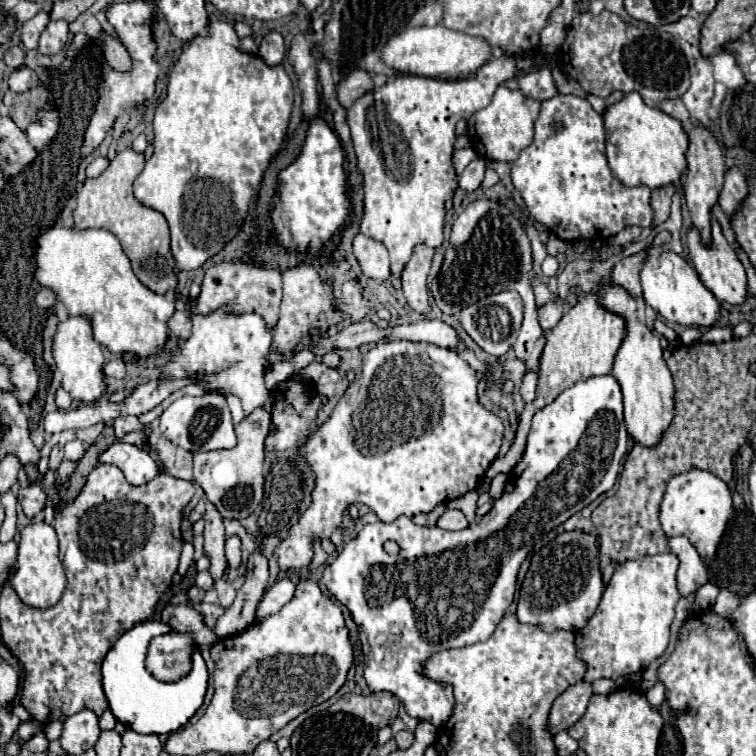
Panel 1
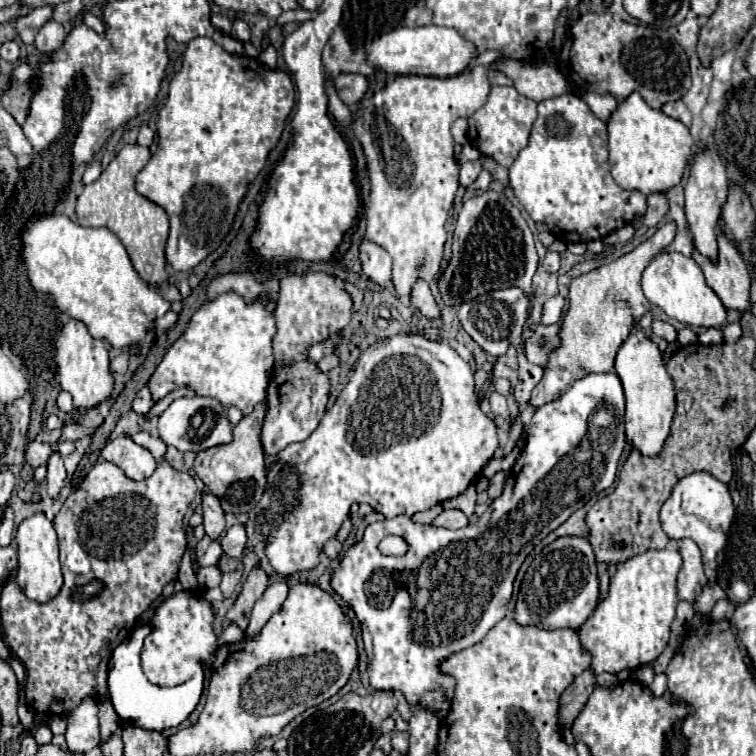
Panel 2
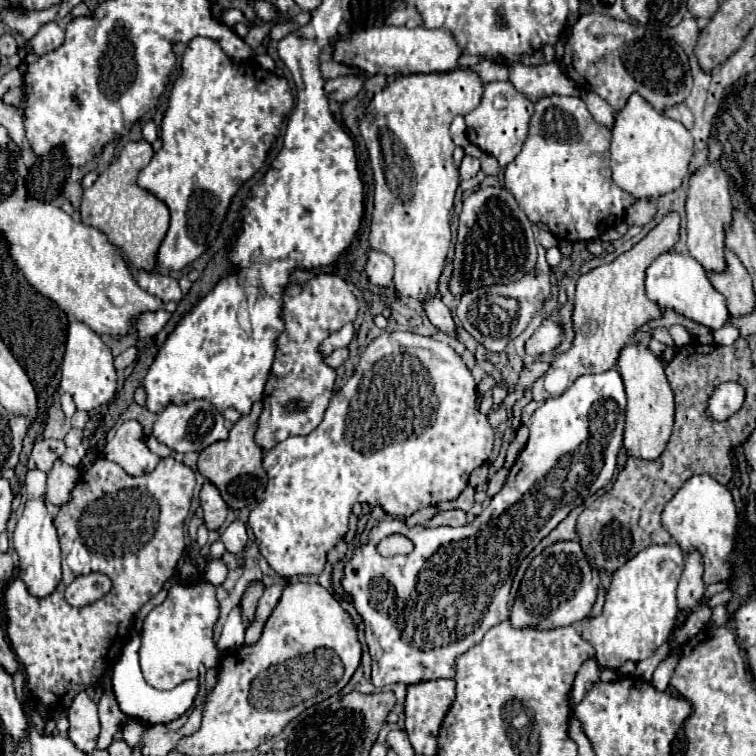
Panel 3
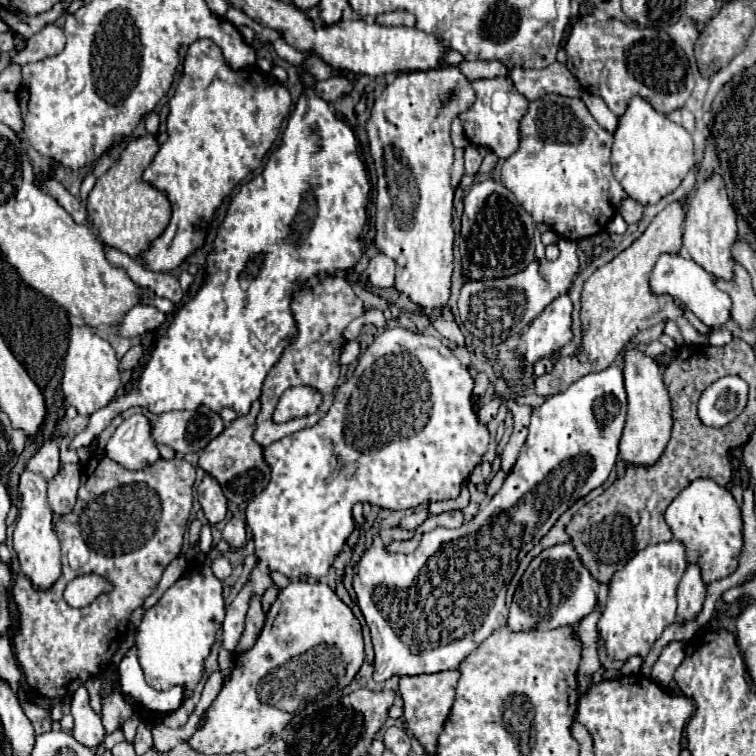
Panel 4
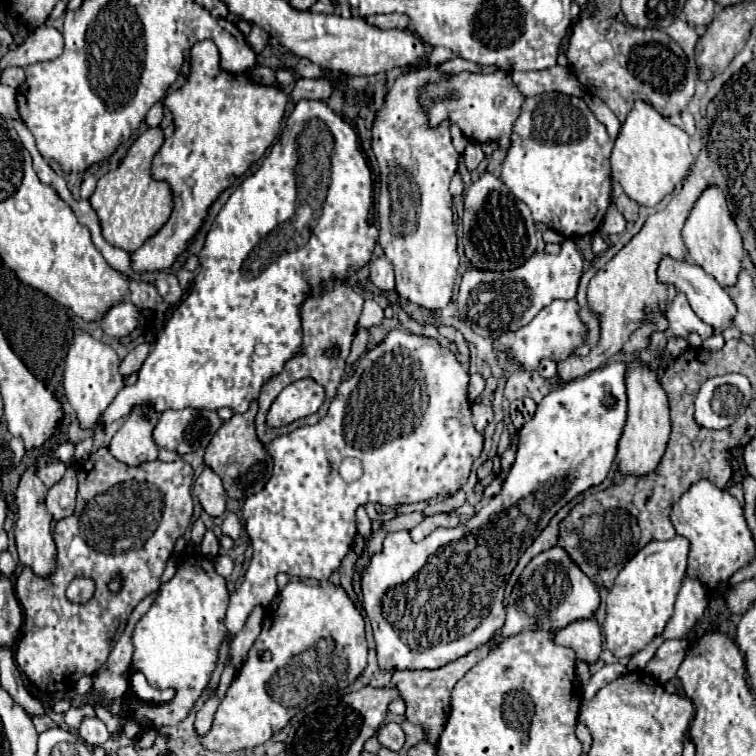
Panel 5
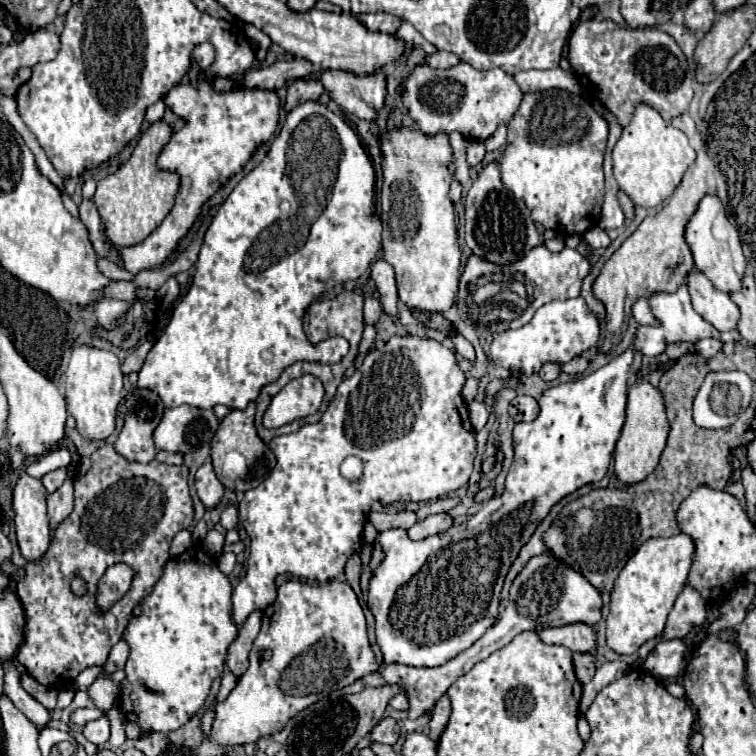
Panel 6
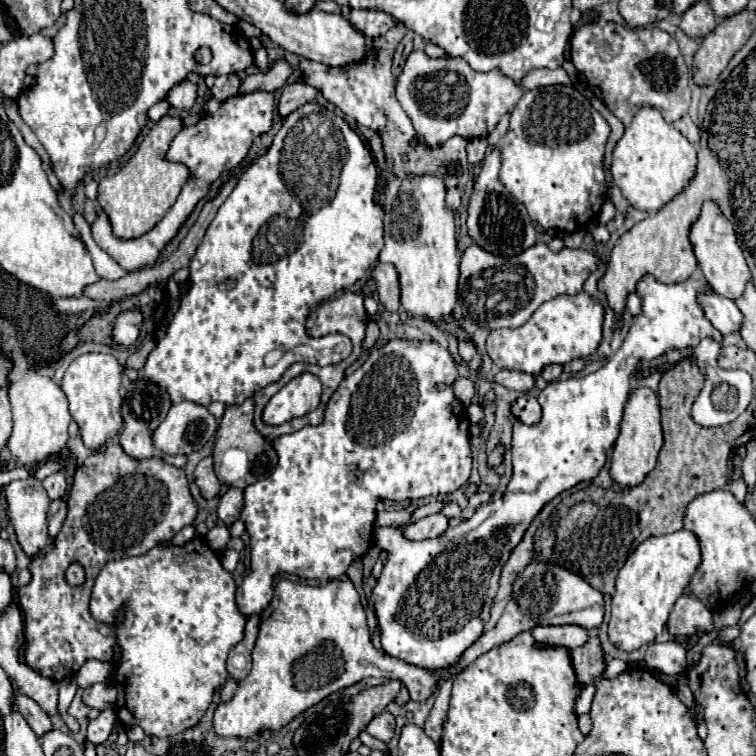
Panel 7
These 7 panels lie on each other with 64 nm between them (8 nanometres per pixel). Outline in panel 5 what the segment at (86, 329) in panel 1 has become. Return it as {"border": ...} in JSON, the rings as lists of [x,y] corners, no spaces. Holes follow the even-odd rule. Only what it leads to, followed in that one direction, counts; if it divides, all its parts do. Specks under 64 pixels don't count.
{"border":[[[82,330],[80,334],[74,336],[74,340],[70,344],[70,350],[66,354],[64,392],[66,392],[66,398],[68,398],[70,406],[76,412],[82,428],[90,428],[94,432],[100,430],[98,416],[106,410],[106,406],[114,400],[114,396],[124,386],[124,378],[118,372],[118,366],[120,366],[120,358],[108,344],[104,344],[102,340],[92,338],[86,330]]]}

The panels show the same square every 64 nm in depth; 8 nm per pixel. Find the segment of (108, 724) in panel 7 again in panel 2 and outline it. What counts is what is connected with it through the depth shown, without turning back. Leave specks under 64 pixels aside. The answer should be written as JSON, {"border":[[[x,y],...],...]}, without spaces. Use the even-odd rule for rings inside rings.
{"border":[[[92,698],[82,700],[82,704],[68,714],[66,746],[74,754],[84,754],[100,744],[98,730],[98,704]]]}

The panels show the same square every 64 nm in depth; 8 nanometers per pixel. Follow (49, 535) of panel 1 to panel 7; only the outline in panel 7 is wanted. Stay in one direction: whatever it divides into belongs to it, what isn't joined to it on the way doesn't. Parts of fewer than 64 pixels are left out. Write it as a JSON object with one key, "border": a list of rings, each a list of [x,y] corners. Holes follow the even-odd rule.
{"border":[[[28,476],[26,480],[14,480],[8,486],[4,486],[2,494],[8,500],[8,514],[10,514],[10,522],[16,530],[18,536],[18,544],[22,546],[26,556],[36,556],[40,550],[44,550],[50,544],[50,536],[48,536],[48,520],[46,520],[46,512],[48,512],[48,504],[50,498],[42,486],[40,480]]]}

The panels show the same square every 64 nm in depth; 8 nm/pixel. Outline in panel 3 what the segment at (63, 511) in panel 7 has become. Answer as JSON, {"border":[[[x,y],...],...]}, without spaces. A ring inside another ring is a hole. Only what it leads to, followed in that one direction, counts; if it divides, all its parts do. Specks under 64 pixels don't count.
{"border":[[[60,458],[54,462],[52,470],[48,472],[48,484],[46,484],[46,498],[56,504],[62,506],[70,500],[70,492],[78,482],[78,468],[70,468],[66,466]]]}

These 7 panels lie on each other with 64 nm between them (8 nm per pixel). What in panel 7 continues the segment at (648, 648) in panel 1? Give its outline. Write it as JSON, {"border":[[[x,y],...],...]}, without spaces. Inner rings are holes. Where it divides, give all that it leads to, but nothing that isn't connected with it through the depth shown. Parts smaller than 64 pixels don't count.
{"border":[[[680,530],[666,536],[646,538],[618,572],[608,624],[610,642],[622,652],[634,652],[642,644],[654,642],[654,638],[664,630],[674,602],[684,594],[698,564],[700,546],[692,532]]]}

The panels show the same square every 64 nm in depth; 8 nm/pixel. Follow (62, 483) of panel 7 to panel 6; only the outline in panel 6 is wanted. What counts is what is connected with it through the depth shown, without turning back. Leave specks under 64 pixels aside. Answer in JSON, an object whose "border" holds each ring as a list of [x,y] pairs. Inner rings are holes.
{"border":[[[58,468],[58,470],[54,470],[54,472],[44,474],[44,476],[42,476],[42,482],[44,482],[44,488],[46,488],[48,492],[54,492],[56,488],[62,486],[64,478],[66,478],[66,468]]]}

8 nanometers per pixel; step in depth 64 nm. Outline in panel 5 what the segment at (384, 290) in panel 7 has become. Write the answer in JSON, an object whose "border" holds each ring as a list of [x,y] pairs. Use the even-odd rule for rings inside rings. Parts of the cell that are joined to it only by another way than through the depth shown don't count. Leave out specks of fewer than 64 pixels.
{"border":[[[376,258],[370,262],[370,280],[374,286],[378,286],[380,290],[394,290],[394,266],[384,258]]]}

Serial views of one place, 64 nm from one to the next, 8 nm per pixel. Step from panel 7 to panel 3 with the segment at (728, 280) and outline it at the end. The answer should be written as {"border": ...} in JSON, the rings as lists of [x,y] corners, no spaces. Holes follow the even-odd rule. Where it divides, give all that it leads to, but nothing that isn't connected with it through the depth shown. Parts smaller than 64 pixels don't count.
{"border":[[[708,162],[692,174],[688,182],[686,218],[690,256],[694,256],[706,270],[724,270],[724,228],[732,222],[732,200],[728,192],[728,178],[718,162]]]}

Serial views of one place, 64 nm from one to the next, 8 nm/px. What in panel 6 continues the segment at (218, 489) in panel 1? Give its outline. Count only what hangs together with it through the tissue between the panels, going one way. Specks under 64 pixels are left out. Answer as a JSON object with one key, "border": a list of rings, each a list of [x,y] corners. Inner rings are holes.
{"border":[[[250,402],[246,406],[246,410],[232,410],[222,422],[220,422],[220,428],[216,430],[212,442],[210,442],[210,456],[212,456],[212,464],[214,464],[214,470],[216,474],[222,478],[222,462],[224,462],[224,456],[226,452],[230,450],[236,450],[240,454],[246,456],[246,464],[248,464],[248,474],[234,482],[234,488],[240,490],[240,492],[246,492],[250,488],[256,488],[260,482],[264,482],[264,478],[272,472],[272,468],[276,466],[276,458],[272,454],[272,450],[258,438],[256,434],[256,428],[254,428],[254,412],[256,412],[256,402]]]}

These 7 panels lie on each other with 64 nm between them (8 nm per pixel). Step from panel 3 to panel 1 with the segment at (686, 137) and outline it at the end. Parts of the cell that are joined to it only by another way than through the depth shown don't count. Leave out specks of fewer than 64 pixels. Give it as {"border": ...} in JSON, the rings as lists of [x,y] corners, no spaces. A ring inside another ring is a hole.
{"border":[[[638,92],[626,94],[620,102],[608,104],[604,110],[606,128],[606,158],[614,176],[626,186],[648,186],[660,188],[676,184],[680,174],[686,170],[686,148],[688,136],[682,122],[664,114],[660,108],[646,106]]]}

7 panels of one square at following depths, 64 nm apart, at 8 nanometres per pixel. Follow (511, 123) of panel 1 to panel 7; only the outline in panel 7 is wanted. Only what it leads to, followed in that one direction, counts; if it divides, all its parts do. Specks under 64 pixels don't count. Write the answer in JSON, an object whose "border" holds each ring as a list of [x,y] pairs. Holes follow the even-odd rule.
{"border":[[[412,52],[406,60],[406,66],[398,78],[396,84],[396,98],[408,118],[414,124],[414,130],[420,138],[424,138],[426,144],[436,146],[452,138],[454,134],[460,134],[462,138],[486,138],[498,124],[498,120],[504,114],[510,114],[516,106],[516,102],[522,96],[522,88],[512,82],[512,78],[504,78],[500,70],[492,72],[476,72],[464,62],[462,58],[444,58],[444,60],[430,60],[424,52]]]}

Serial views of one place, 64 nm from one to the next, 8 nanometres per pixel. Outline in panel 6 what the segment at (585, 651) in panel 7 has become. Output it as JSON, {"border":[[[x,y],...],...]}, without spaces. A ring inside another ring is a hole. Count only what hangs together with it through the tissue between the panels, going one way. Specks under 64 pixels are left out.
{"border":[[[574,654],[574,670],[576,670],[576,678],[582,684],[588,684],[596,672],[594,668],[594,656],[592,654]]]}

